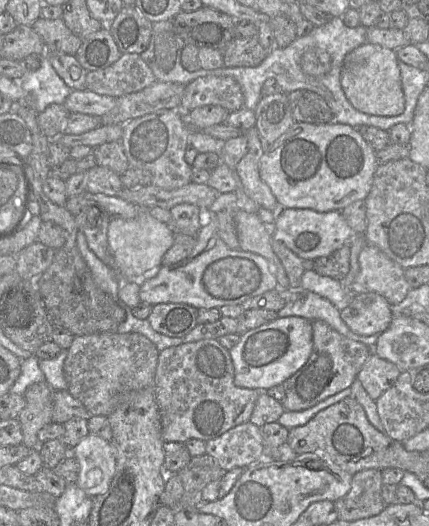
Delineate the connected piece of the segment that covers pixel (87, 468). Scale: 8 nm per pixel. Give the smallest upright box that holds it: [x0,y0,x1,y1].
[70,434,116,498]

